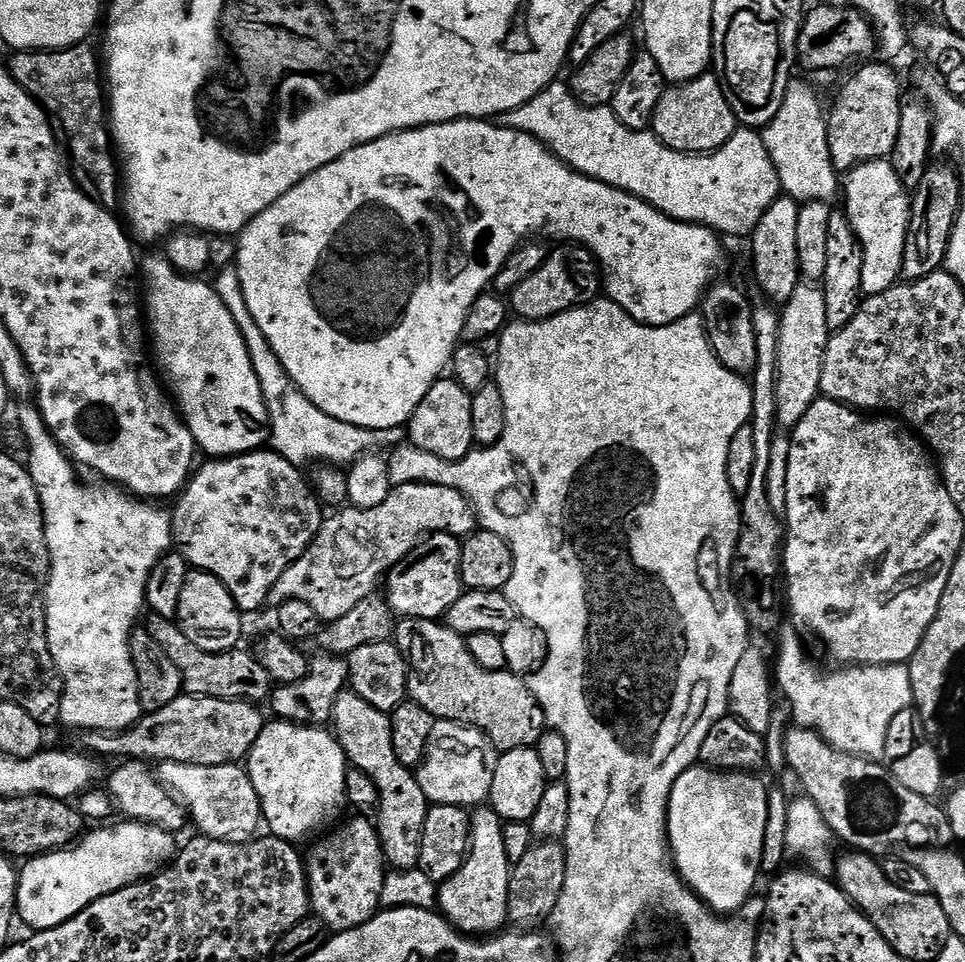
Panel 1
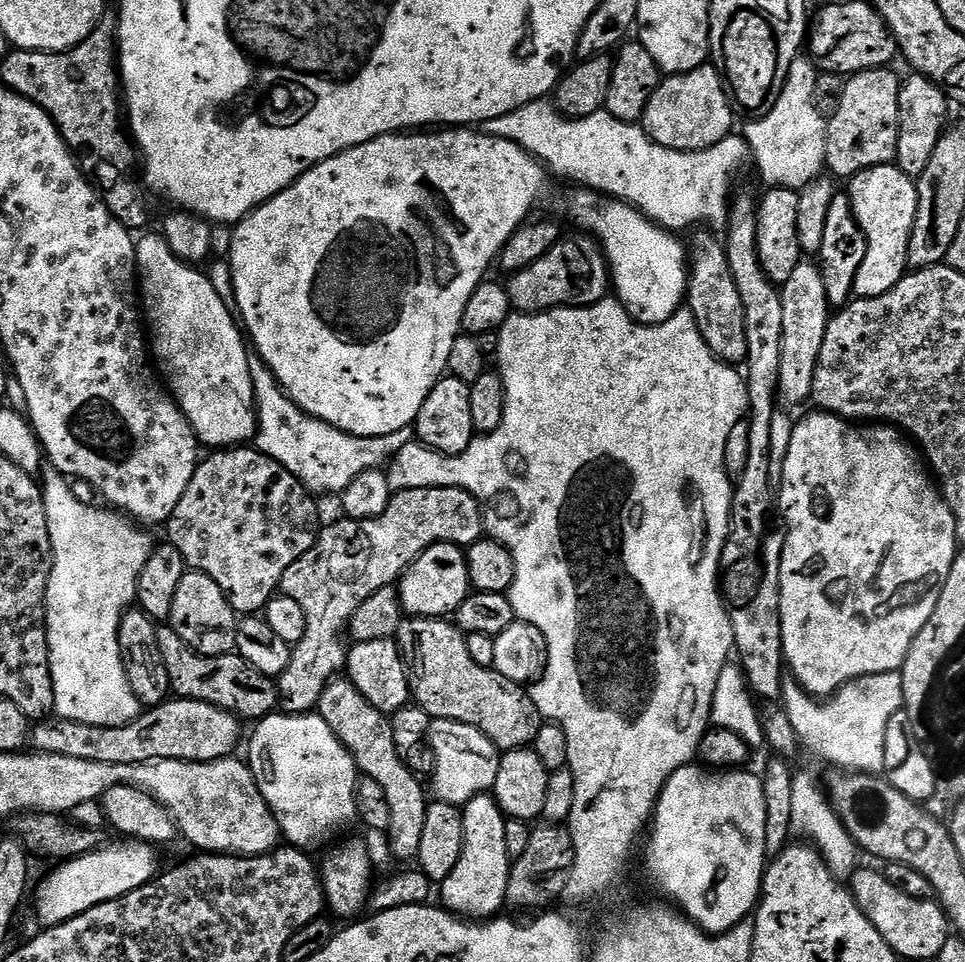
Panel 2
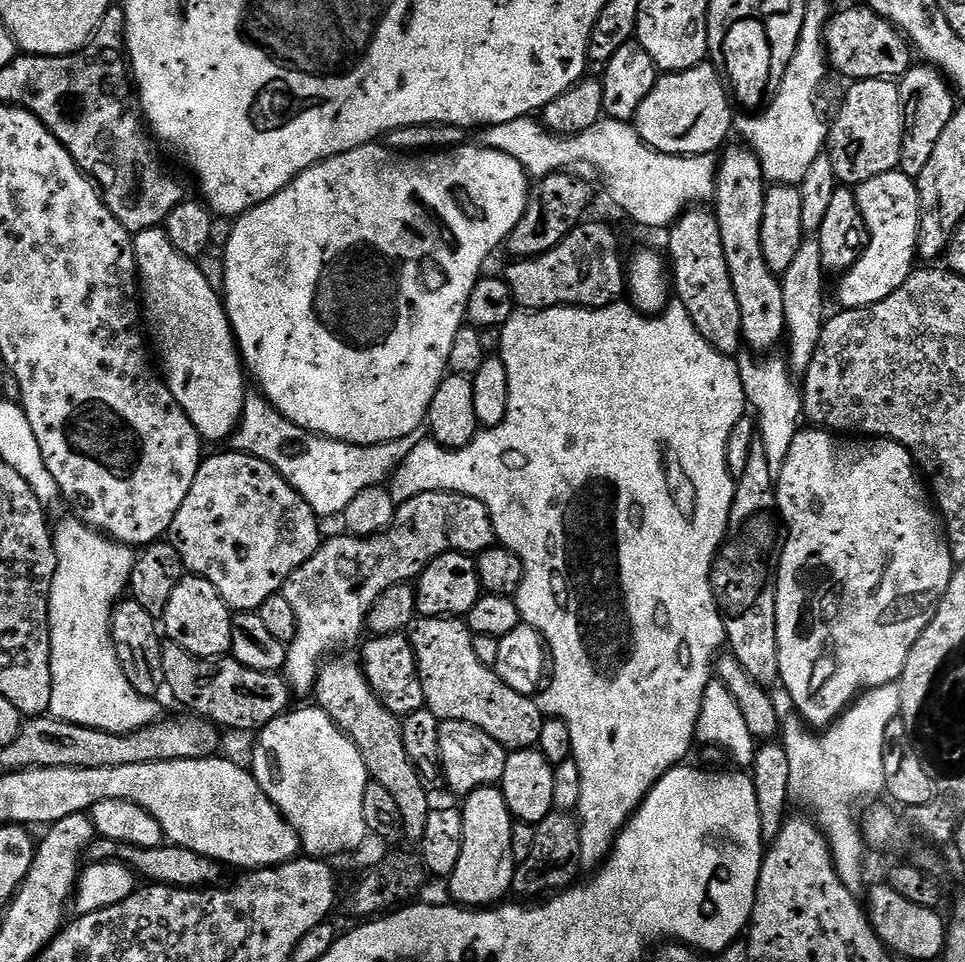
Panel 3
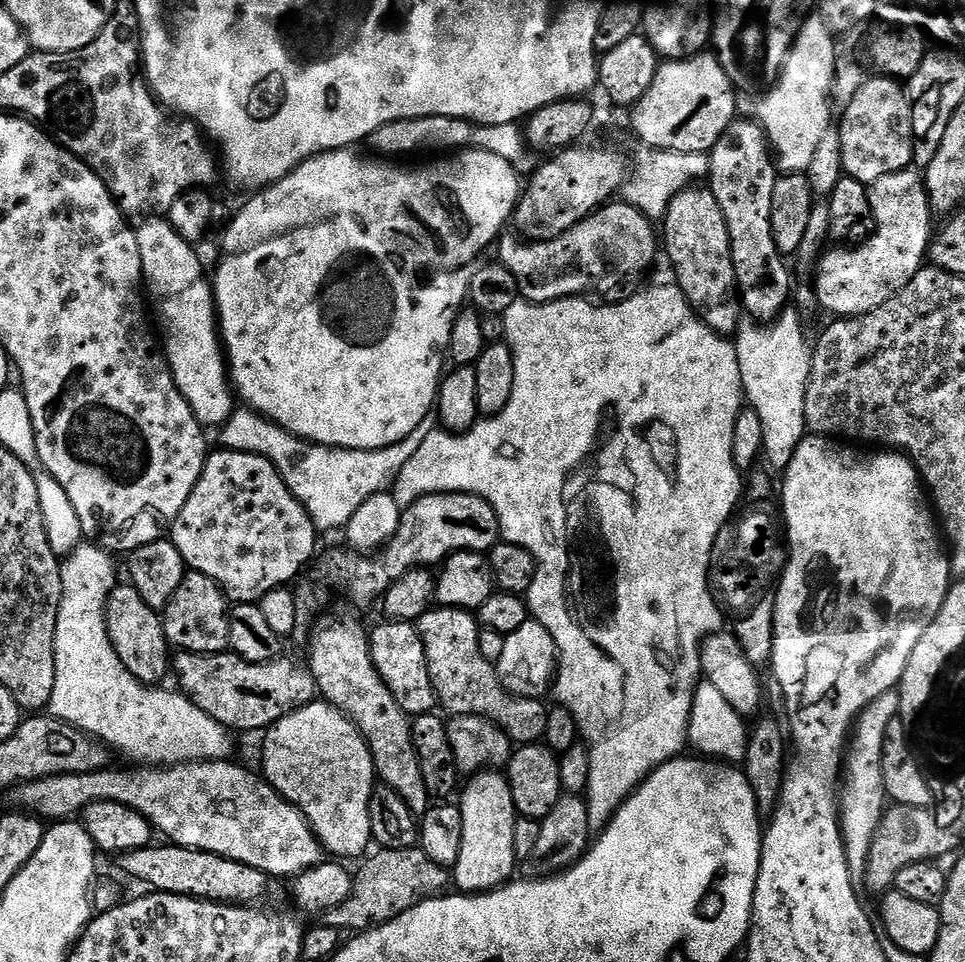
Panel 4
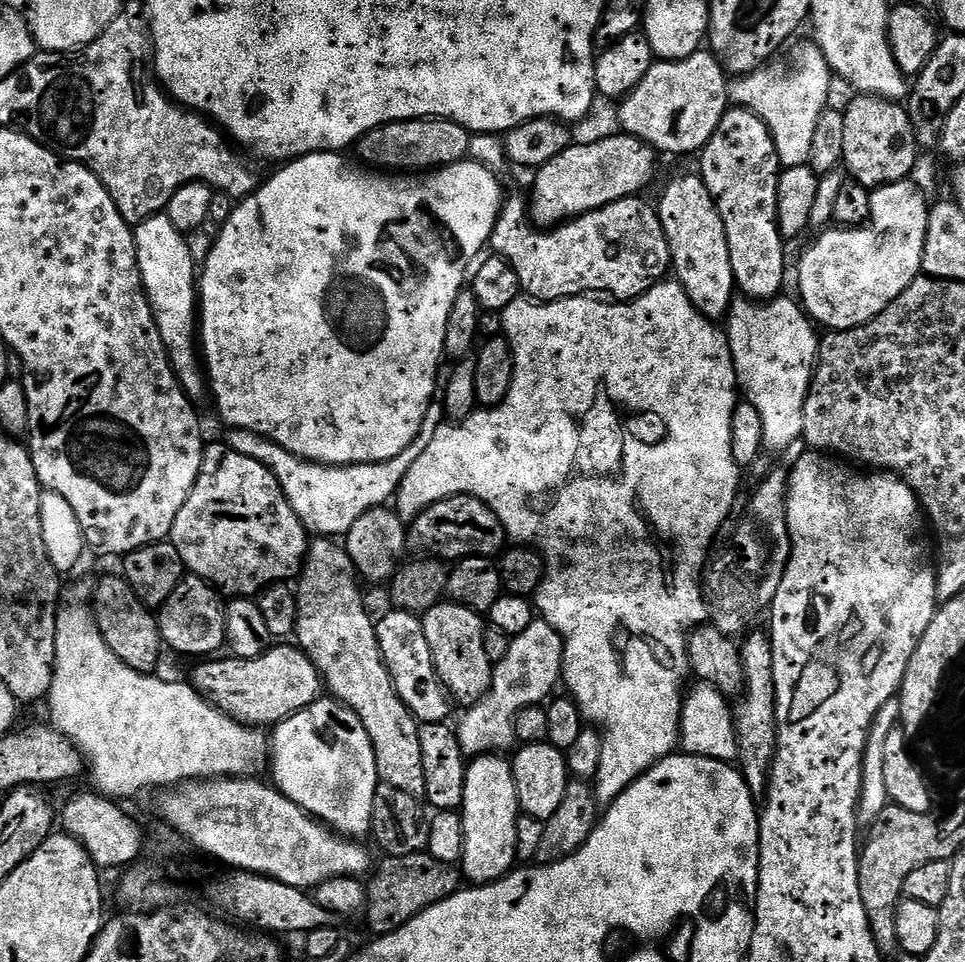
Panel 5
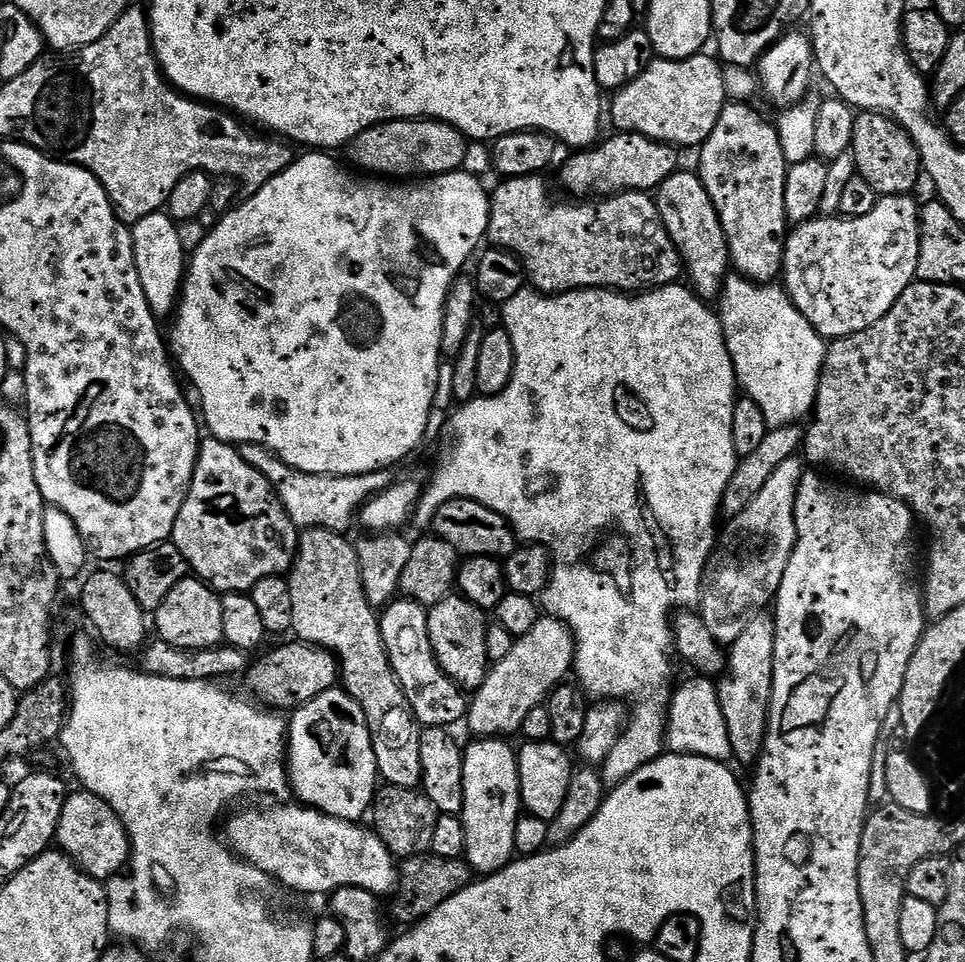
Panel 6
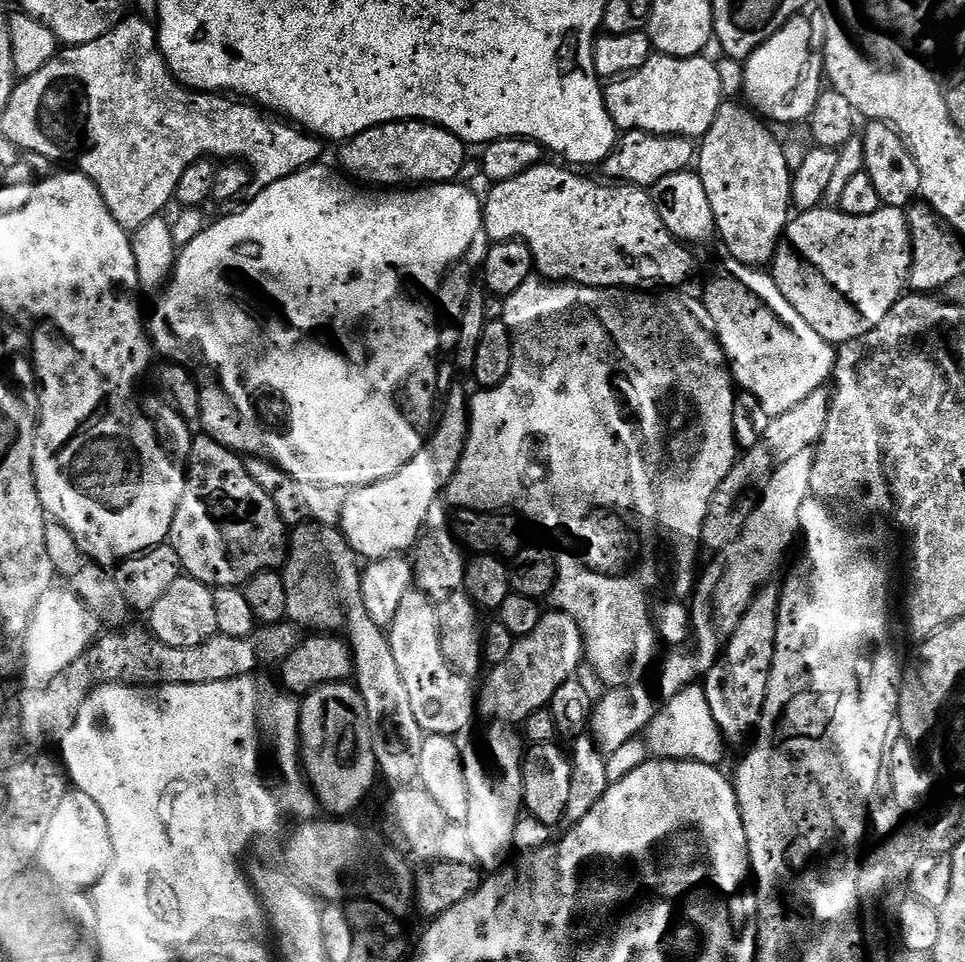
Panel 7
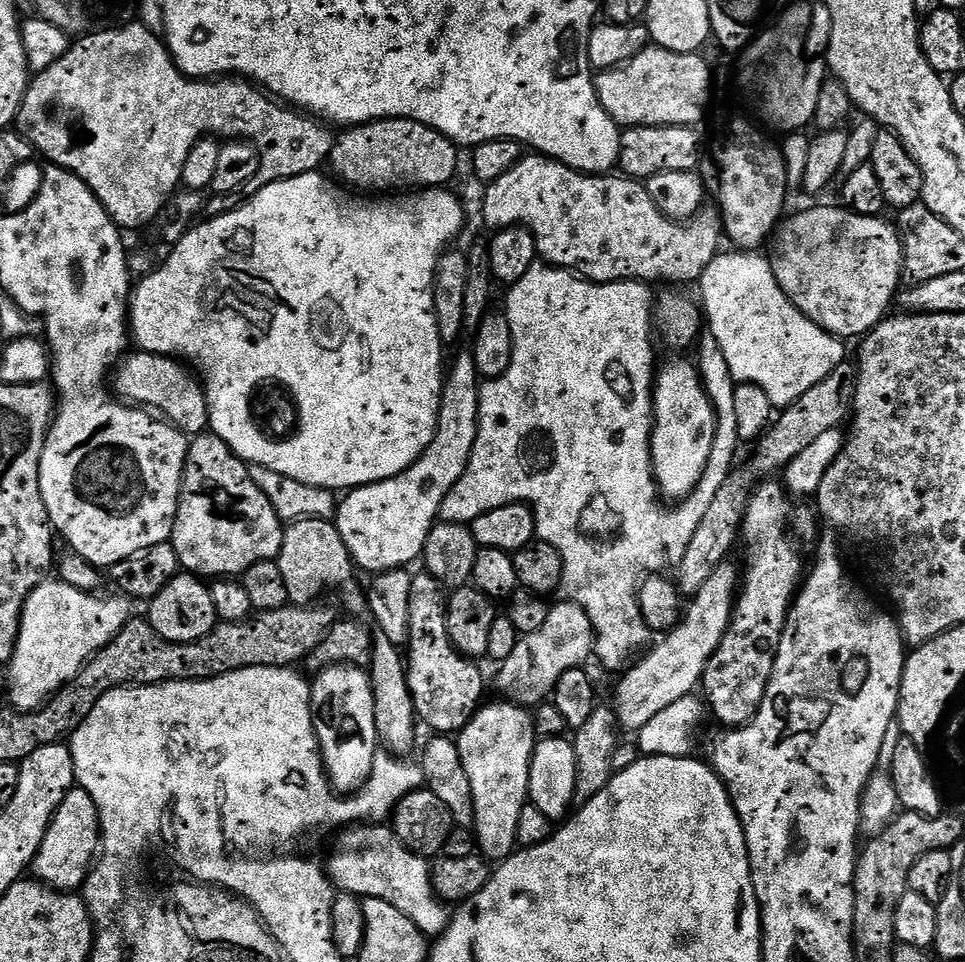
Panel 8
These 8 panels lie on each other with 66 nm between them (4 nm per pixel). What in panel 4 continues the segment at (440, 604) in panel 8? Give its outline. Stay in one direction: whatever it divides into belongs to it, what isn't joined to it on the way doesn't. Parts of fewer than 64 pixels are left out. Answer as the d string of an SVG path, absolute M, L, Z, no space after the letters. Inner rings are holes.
M388 620L376 629L371 629L368 645L374 658L374 666L386 682L386 690L394 694L394 702L402 706L409 717L415 718L433 711L437 707L436 691L430 682L430 670L426 662L426 650L420 637L420 629L406 620Z

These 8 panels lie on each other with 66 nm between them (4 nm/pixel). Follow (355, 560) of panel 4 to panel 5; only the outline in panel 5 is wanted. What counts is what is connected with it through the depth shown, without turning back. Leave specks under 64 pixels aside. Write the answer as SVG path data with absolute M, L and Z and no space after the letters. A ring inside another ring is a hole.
M447 496L439 500L411 521L407 533L408 543L413 549L421 548L421 553L431 554L445 562L465 560L468 556L496 558L506 548L506 533L502 522L498 522L498 514L473 496Z

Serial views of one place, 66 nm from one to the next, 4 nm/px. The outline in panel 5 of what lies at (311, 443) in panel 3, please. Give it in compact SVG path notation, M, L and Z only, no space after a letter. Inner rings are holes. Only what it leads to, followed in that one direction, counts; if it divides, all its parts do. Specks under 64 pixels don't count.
M440 402L429 404L426 418L422 422L422 430L402 454L394 454L394 458L369 464L315 464L313 460L303 460L301 456L290 454L273 440L260 436L257 432L229 431L226 437L228 447L238 454L246 454L246 458L254 458L254 462L262 462L278 478L294 514L302 522L302 526L316 538L347 537L350 526L362 518L371 508L383 508L395 497L402 486L402 478L410 471L410 466L418 462L418 458L426 451L428 443L434 439L438 426L446 423L444 405Z

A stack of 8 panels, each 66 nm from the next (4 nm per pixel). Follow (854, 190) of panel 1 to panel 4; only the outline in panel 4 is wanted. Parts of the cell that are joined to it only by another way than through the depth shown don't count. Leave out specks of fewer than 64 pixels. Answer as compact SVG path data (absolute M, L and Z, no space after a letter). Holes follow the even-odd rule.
M905 170L888 174L886 178L878 178L868 189L870 194L870 206L874 210L876 230L855 249L856 252L849 260L821 259L814 269L816 284L814 283L814 300L817 305L821 304L831 315L836 318L861 316L886 302L898 290L902 290L914 278L914 274L920 271L929 255L930 241L934 236L932 221L934 215L929 208L927 190L921 173L916 170Z

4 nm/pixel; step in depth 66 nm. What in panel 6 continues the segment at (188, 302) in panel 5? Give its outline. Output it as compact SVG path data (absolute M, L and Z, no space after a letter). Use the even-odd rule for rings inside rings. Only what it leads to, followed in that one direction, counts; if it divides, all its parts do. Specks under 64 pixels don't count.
M161 210L146 214L137 224L131 225L134 258L138 266L138 278L142 278L142 290L146 290L146 302L157 318L171 317L180 298L180 289L186 275L186 254L182 250L177 221Z

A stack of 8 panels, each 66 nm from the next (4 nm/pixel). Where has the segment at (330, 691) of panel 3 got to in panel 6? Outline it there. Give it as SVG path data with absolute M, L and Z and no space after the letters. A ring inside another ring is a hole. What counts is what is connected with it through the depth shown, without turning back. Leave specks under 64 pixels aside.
M305 528L300 532L300 541L296 547L296 561L292 563L292 571L287 573L286 576L290 586L290 606L294 609L292 632L297 641L311 644L317 648L324 648L336 657L336 661L340 664L340 680L342 681L344 691L350 694L350 698L354 698L354 702L358 702L358 706L362 706L362 714L366 714L366 722L370 726L370 738L374 746L374 758L376 759L376 770L379 779L384 784L419 789L421 787L420 779L422 778L422 754L420 753L420 733L422 728L421 725L417 724L416 716L410 710L410 702L406 702L406 694L390 666L390 658L386 654L386 646L382 642L382 630L380 629L380 618L377 609L366 598L364 587L362 586L362 570L358 562L356 544L353 541L348 541L348 538L347 535L331 532L325 528Z

